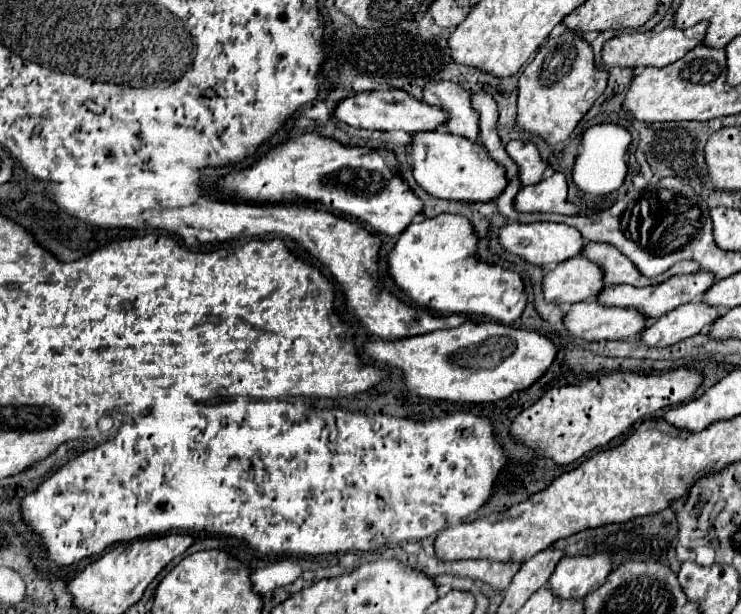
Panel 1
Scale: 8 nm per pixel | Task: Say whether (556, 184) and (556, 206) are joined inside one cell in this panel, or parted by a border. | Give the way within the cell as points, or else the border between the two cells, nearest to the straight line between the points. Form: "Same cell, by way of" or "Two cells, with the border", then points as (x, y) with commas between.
Same cell, by way of (557, 195)

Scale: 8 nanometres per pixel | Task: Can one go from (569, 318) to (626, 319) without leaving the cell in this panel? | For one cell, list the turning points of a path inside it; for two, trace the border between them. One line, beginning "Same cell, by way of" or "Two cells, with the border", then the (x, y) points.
Same cell, by way of (598, 319)

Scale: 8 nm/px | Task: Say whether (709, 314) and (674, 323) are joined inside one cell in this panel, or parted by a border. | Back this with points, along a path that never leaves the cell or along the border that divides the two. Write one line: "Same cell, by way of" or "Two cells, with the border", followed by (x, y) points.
Same cell, by way of (690, 322)

